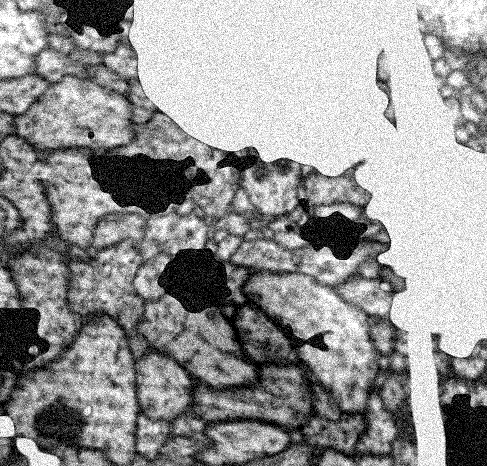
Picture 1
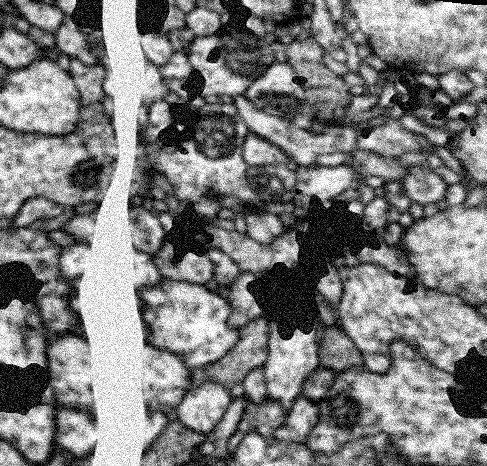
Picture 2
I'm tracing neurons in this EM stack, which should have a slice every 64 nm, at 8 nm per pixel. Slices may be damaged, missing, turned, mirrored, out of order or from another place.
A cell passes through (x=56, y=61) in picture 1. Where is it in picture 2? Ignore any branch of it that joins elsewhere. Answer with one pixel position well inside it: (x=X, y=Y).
(x=16, y=50)

